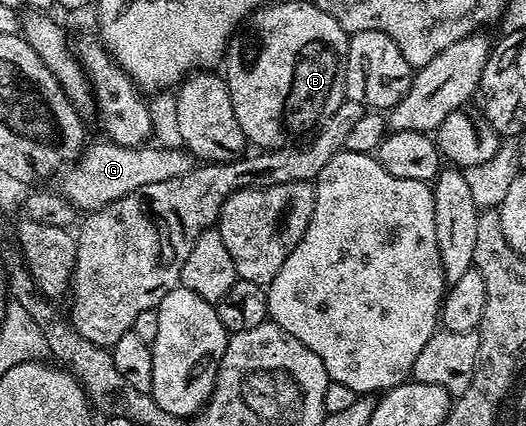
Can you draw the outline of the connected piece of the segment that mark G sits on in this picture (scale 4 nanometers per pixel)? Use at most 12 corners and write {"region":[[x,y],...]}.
{"region":[[91,142],[64,174],[81,212],[194,165],[176,147]]}

